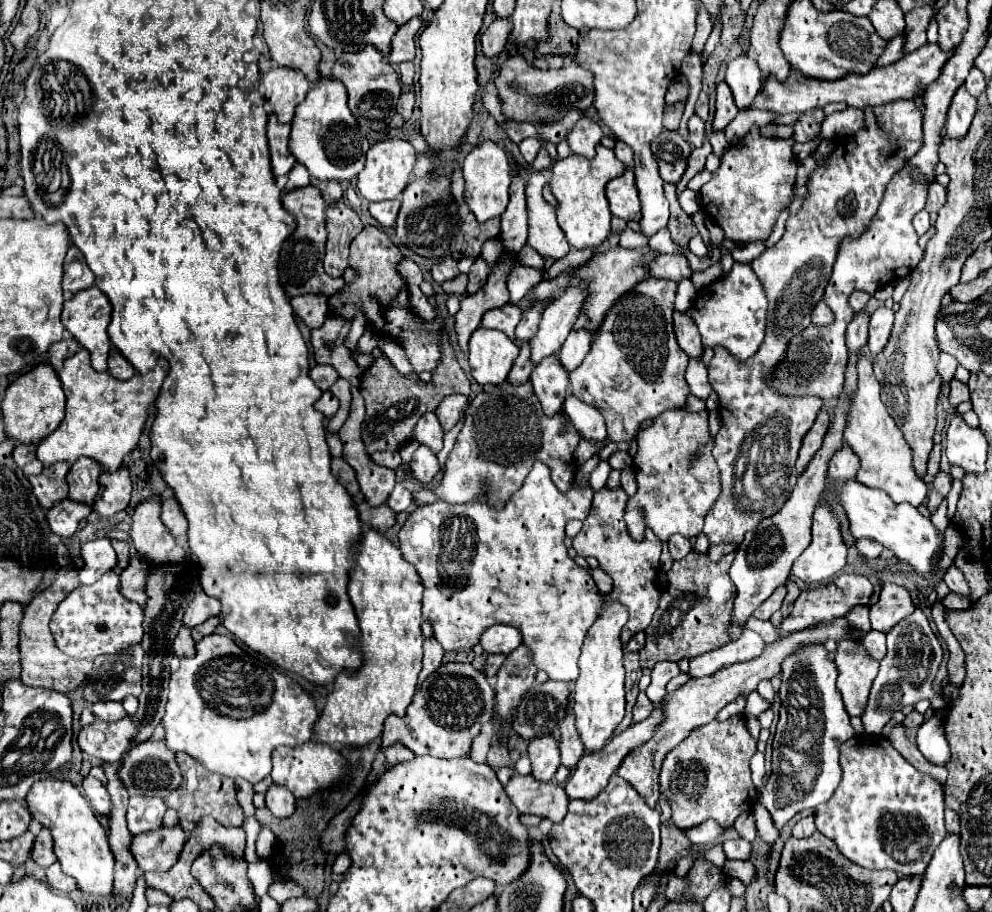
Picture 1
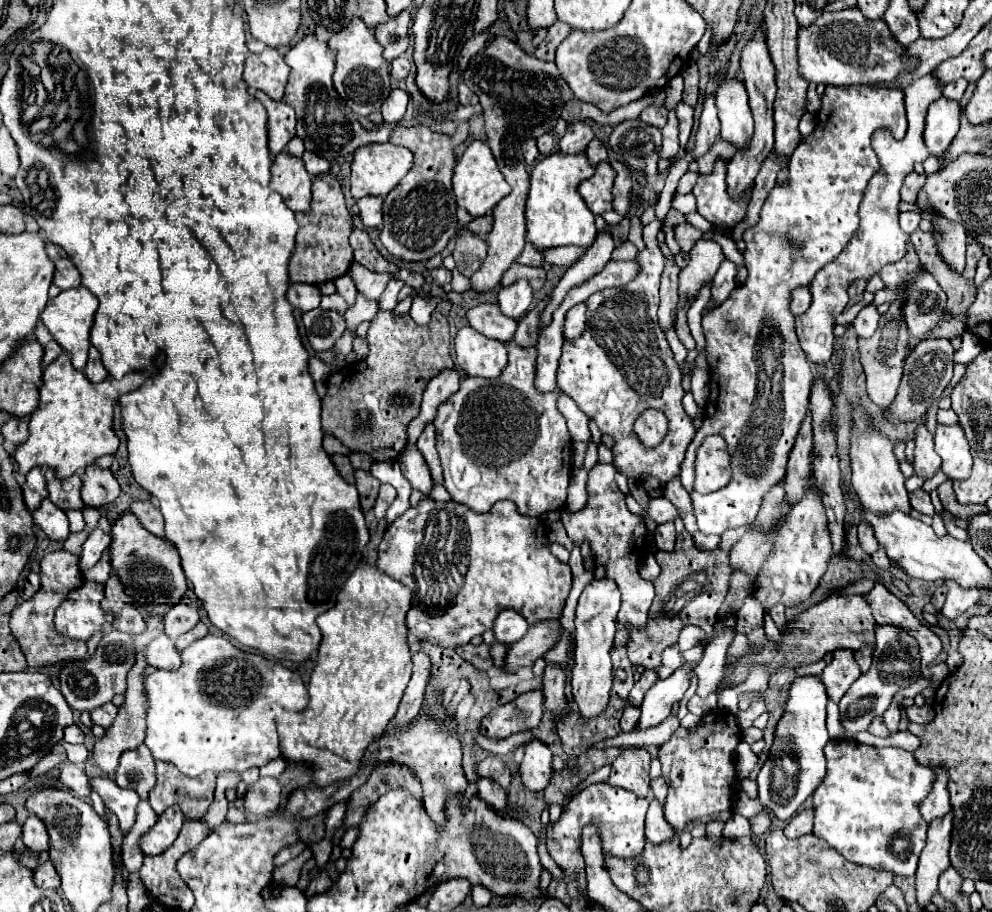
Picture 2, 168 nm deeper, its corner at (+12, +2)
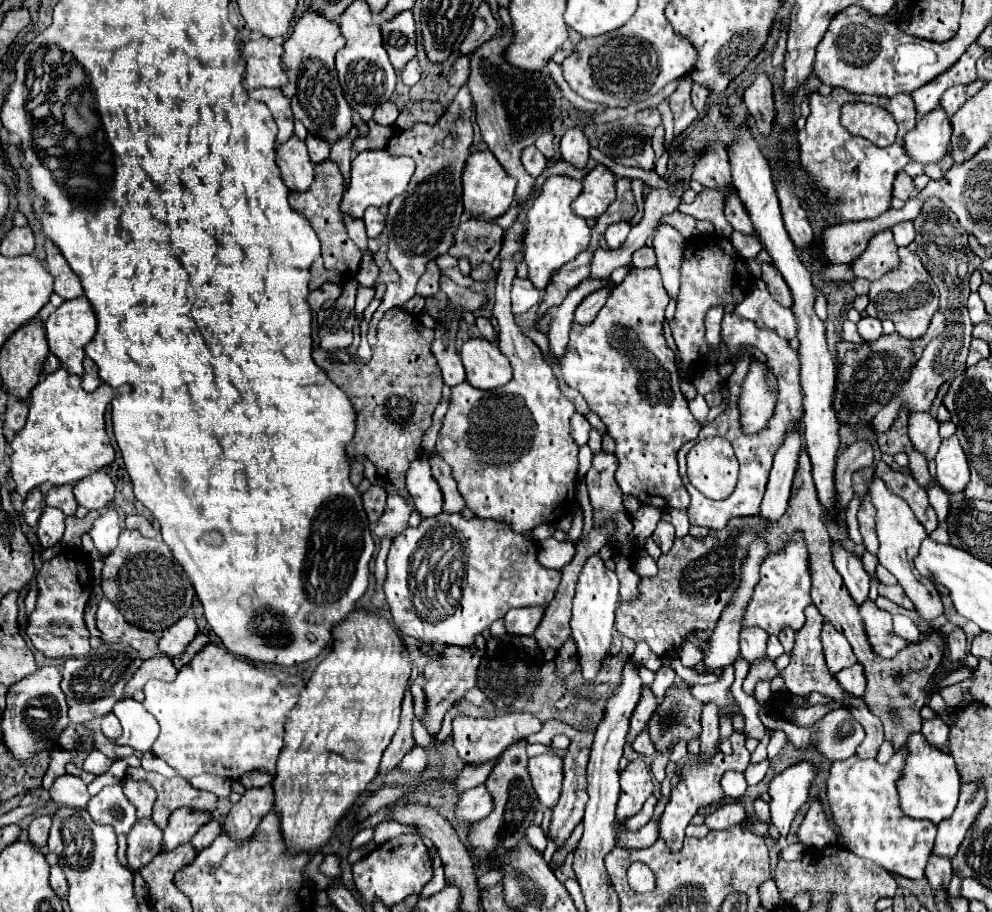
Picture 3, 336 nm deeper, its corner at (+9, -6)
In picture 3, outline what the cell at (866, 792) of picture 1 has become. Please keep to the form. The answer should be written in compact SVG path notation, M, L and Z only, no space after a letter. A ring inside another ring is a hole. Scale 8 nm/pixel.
M901 748L887 766L881 766L877 760L859 760L857 756L833 762L827 780L827 796L833 820L841 828L839 844L845 844L853 854L869 858L893 874L923 878L937 828L927 820L915 820L901 812L895 782L901 776L903 760L905 754Z

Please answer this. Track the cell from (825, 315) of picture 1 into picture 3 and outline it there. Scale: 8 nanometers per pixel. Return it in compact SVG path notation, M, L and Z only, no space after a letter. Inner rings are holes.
M761 264L761 280L765 282L769 294L785 308L791 308L793 300L791 300L791 292L783 280L783 276L771 266L771 264Z

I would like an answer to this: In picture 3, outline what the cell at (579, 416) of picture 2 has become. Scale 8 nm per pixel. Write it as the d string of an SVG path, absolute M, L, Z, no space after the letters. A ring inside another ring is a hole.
M575 412L573 418L571 418L571 436L573 436L573 440L575 440L579 446L587 444L587 440L589 440L589 430L591 430L589 422L587 422L579 412Z

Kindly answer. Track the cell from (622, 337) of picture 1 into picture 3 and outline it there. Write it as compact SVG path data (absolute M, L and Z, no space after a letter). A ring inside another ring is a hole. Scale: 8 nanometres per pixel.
M635 268L631 274L625 276L623 284L613 288L607 304L599 310L591 324L571 326L567 354L563 354L561 366L565 382L585 398L595 414L599 414L601 422L607 426L607 432L617 442L615 456L619 460L619 468L615 472L615 480L623 494L633 496L641 500L641 504L649 504L659 510L685 510L689 506L689 494L677 472L677 450L687 440L697 438L701 424L689 412L687 400L679 390L681 380L675 366L675 354L667 346L663 336L667 304L669 296L661 284L659 270Z

